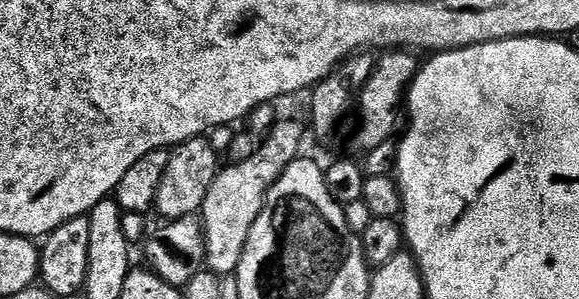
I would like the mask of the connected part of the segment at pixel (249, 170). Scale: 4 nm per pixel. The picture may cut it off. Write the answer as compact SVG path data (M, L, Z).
M291 119L279 121L269 135L262 138L251 157L245 161L232 162L228 164L229 167L218 170L201 210L207 249L206 264L211 271L221 277L236 272L251 226L262 212L266 193L286 171L287 165L300 156L302 141L303 129L297 122Z

